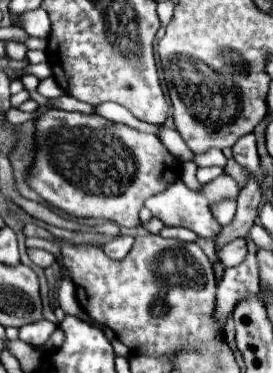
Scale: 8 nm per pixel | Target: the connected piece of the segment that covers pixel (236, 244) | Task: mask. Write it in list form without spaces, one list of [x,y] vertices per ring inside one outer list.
[[[232,239],[232,241],[228,241],[220,249],[218,257],[220,257],[220,261],[224,263],[226,269],[240,265],[244,261],[244,257],[246,257],[246,241],[244,239]]]

